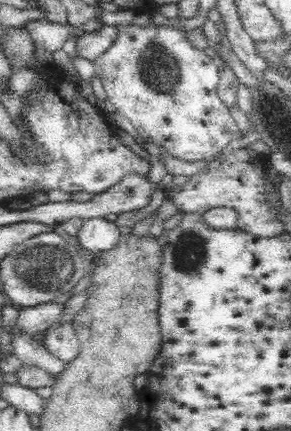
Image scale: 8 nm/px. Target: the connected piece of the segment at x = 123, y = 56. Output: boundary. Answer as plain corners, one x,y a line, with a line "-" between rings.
118,24
117,28
119,32
115,37
114,43
112,43
106,51
100,53
100,55
92,61
92,65
94,66
95,75
98,76
98,78
102,80
102,84
104,84
108,101
114,105
116,112
128,118
142,138
162,147
166,154
169,154
171,157
180,159
184,163
196,163
196,161
212,159
244,136
244,133
239,130
234,119
232,119
229,109
224,106
224,103
218,96
220,68
215,63
215,59
209,51
199,50
197,47
194,47
188,41
188,38
186,38
186,33
182,32
182,30
176,30
176,28
172,28
172,26
140,27
138,25
125,26

